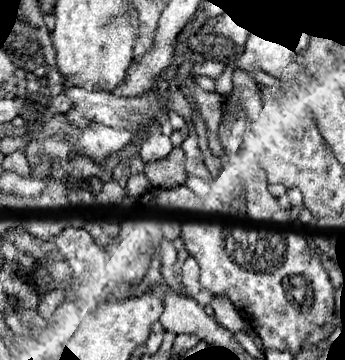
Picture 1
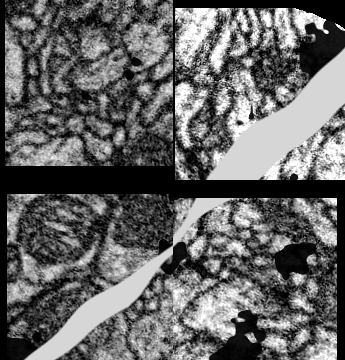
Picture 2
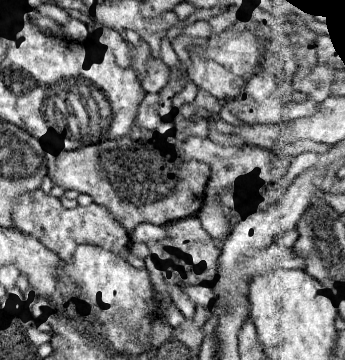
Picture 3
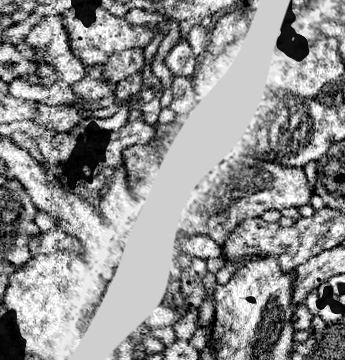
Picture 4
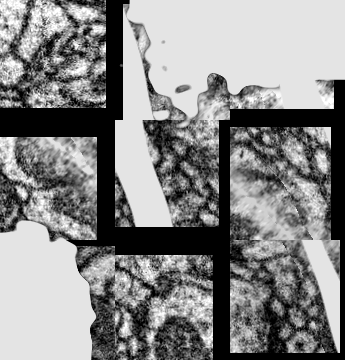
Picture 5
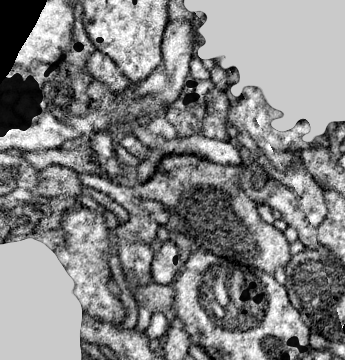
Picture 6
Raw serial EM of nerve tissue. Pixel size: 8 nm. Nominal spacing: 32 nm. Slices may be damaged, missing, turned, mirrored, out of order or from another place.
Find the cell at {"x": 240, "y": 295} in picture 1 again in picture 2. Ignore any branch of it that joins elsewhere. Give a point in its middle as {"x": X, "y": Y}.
{"x": 41, "y": 220}

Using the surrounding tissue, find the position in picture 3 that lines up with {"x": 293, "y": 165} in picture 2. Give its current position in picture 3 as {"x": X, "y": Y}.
{"x": 256, "y": 256}

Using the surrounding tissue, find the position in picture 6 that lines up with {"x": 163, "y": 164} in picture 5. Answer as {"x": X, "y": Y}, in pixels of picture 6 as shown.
{"x": 136, "y": 280}

